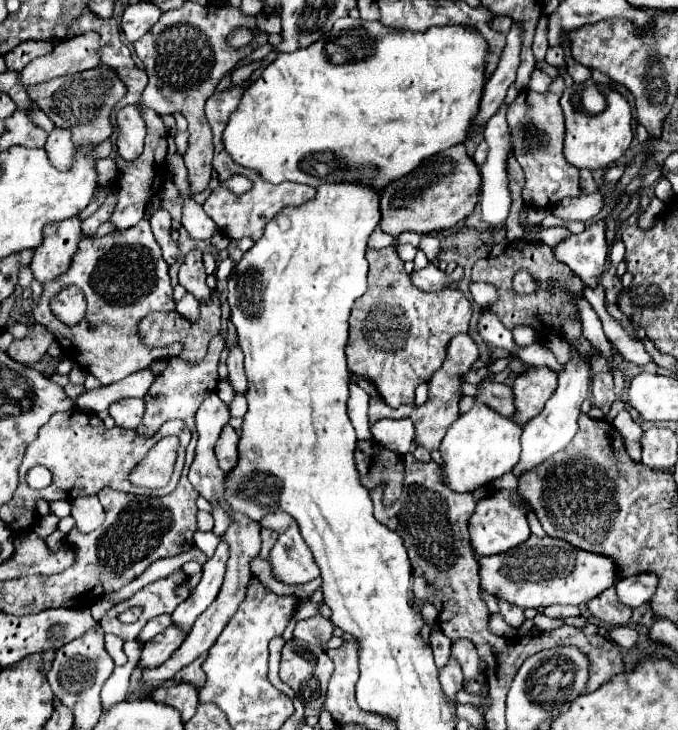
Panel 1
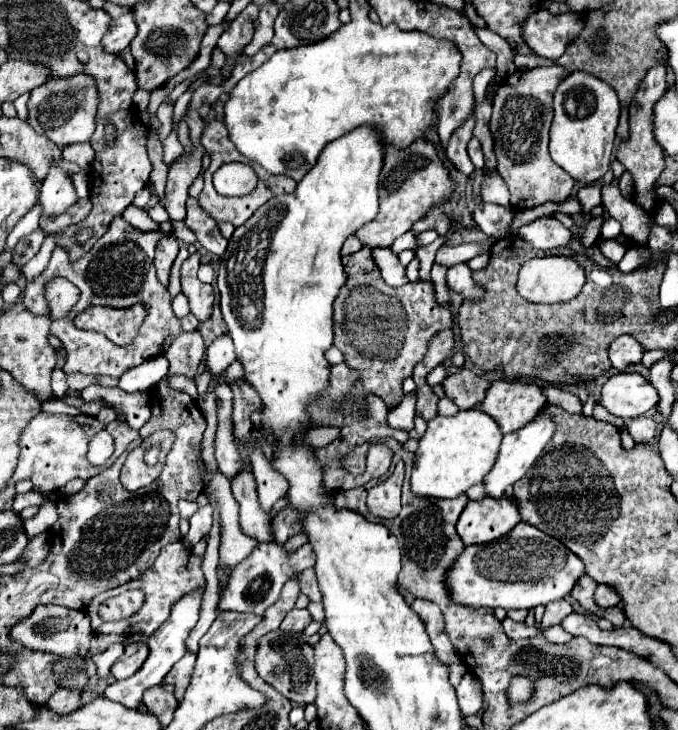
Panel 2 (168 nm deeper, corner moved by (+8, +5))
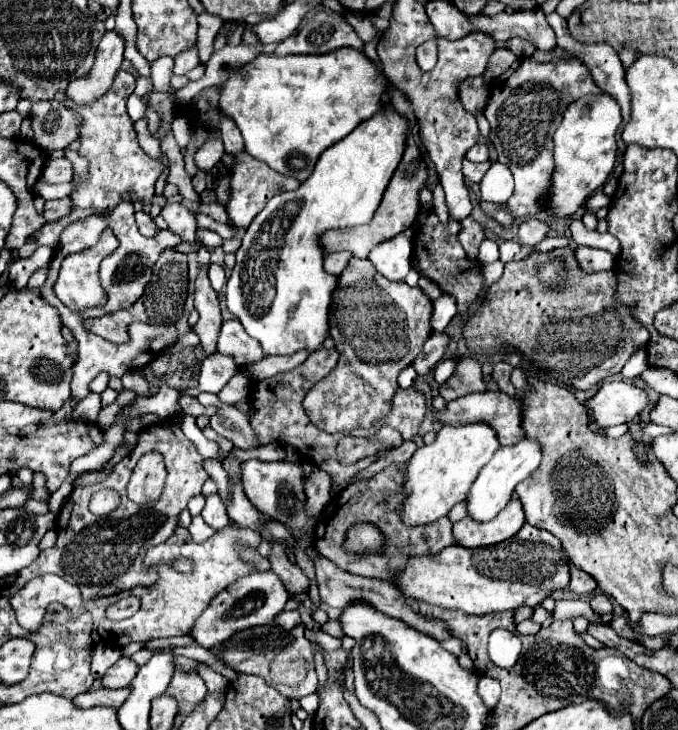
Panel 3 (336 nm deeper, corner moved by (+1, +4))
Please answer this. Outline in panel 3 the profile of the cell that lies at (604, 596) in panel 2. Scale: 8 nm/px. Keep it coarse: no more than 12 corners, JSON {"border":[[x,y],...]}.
{"border":[[596,593],[590,607],[598,615],[612,615],[612,599]]}

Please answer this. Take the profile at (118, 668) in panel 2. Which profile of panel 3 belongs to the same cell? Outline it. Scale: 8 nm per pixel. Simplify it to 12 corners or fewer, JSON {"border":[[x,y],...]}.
{"border":[[122,657],[102,677],[108,689],[128,687],[138,673],[130,657]]}

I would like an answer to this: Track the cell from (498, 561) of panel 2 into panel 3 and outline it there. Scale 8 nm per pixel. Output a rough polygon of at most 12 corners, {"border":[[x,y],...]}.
{"border":[[524,523],[412,559],[404,597],[474,615],[568,587],[558,537]]}

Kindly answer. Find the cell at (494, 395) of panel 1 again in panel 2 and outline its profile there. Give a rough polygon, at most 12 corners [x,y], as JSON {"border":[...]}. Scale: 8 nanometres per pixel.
{"border":[[467,368],[441,386],[449,400],[469,410],[491,382]]}

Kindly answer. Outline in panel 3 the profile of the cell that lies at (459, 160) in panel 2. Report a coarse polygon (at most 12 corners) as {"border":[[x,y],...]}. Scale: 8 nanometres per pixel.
{"border":[[462,161],[462,173],[468,181],[480,183],[490,167],[486,163]]}

